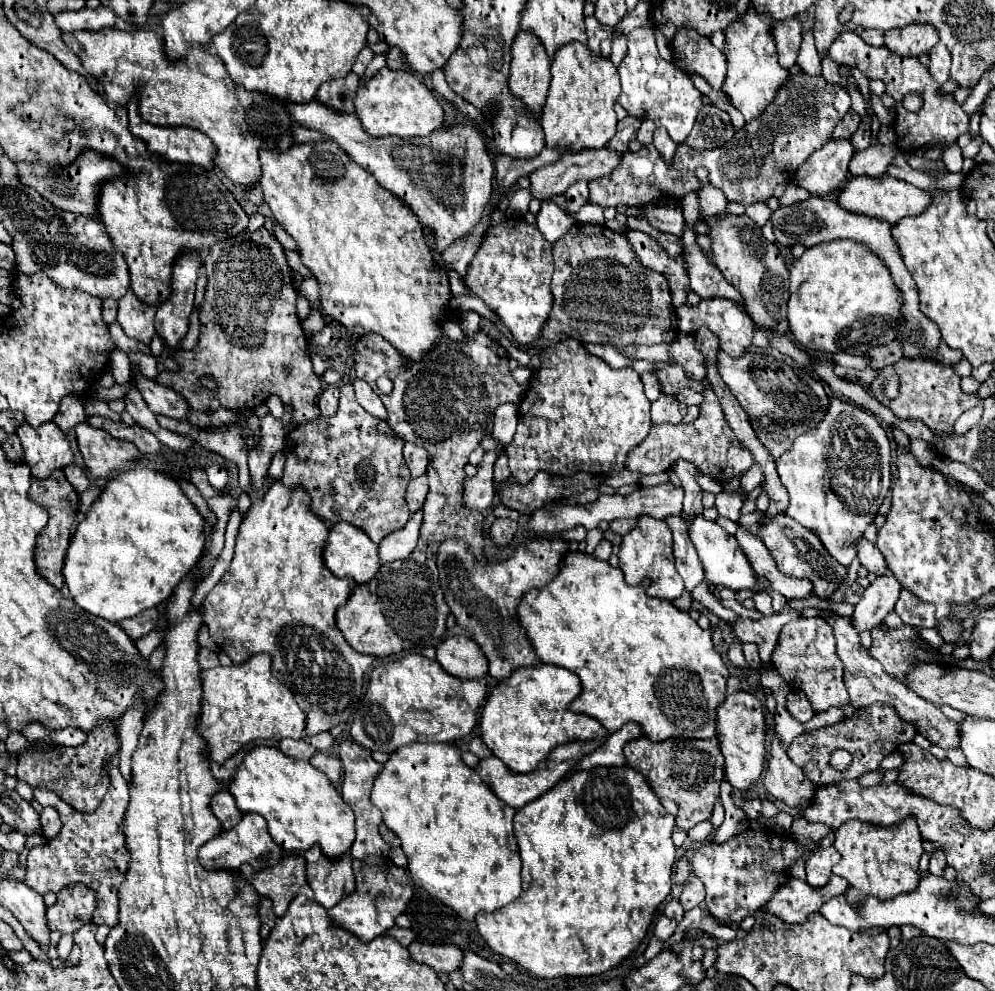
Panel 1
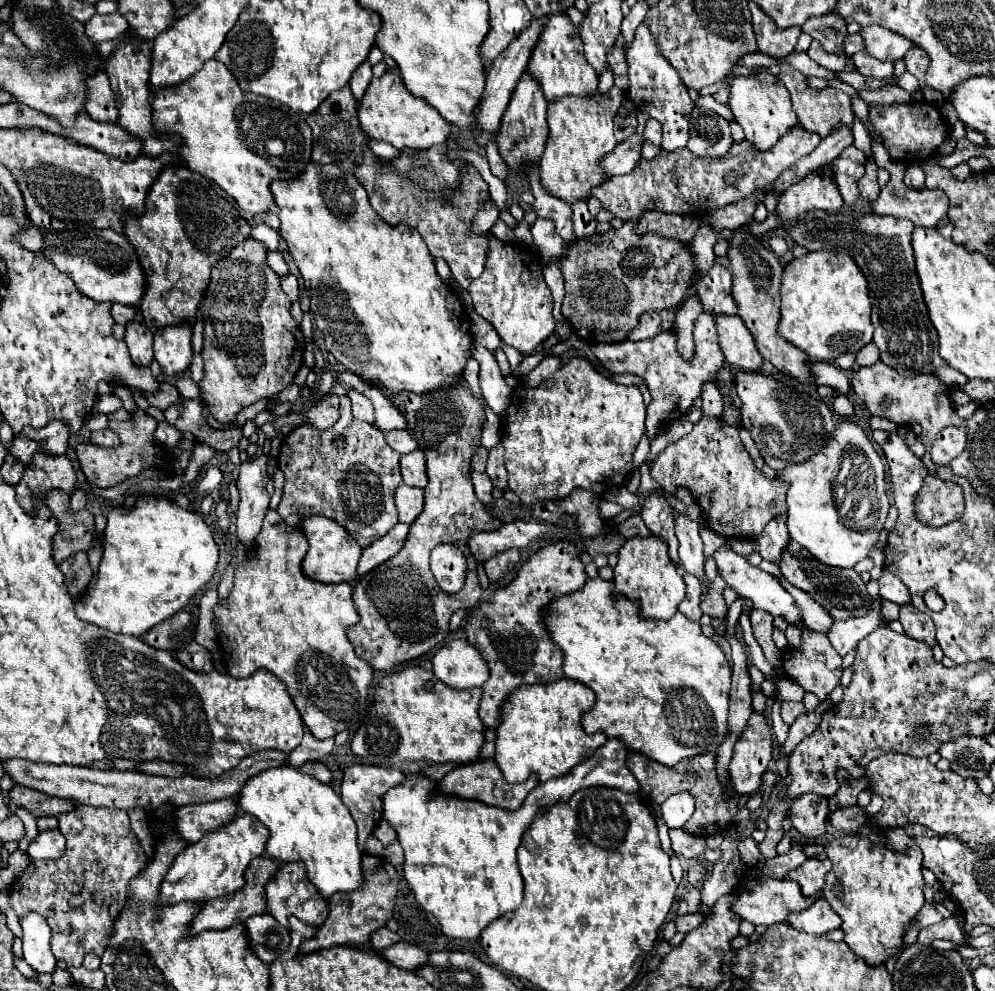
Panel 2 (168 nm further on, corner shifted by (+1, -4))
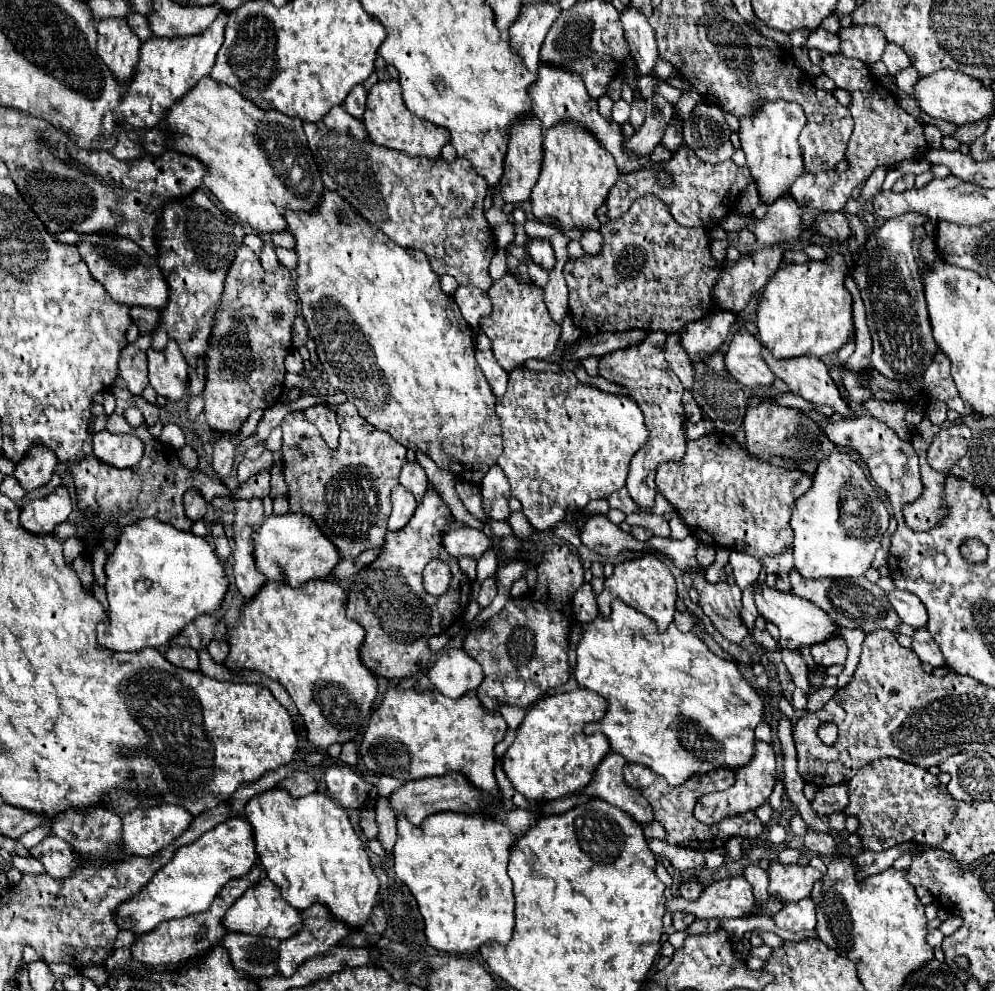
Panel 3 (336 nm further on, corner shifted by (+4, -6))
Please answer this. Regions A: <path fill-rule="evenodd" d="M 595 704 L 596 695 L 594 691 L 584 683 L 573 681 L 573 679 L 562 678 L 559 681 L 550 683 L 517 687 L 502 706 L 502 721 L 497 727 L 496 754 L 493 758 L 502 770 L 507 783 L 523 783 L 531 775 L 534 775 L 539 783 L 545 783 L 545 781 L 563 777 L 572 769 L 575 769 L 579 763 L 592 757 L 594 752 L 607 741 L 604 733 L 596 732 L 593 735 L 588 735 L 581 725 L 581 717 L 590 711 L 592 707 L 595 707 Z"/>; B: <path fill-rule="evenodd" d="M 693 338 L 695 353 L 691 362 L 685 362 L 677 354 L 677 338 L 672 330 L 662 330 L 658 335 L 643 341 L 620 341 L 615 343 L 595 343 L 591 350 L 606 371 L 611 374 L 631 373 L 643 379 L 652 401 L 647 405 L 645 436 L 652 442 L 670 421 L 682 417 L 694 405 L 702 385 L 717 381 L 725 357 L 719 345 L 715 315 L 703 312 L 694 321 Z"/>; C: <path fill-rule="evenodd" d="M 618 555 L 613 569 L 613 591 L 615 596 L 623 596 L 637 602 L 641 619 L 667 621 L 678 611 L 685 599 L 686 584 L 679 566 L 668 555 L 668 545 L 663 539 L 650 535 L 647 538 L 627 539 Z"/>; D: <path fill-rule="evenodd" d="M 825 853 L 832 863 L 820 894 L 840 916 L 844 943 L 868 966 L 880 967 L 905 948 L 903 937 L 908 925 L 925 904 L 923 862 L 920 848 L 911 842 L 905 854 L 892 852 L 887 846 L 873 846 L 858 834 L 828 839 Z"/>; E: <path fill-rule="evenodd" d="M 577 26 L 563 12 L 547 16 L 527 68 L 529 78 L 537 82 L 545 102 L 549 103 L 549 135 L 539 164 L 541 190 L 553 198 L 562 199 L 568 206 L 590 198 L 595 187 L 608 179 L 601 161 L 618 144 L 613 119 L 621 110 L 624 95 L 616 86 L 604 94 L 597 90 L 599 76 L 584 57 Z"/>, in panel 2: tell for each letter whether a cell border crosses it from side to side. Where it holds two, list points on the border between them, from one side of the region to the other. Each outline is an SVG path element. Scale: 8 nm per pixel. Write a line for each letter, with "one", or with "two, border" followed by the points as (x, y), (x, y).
A: one
B: one
C: one
D: one
E: two, border (596, 89), (590, 96), (561, 97), (549, 105)

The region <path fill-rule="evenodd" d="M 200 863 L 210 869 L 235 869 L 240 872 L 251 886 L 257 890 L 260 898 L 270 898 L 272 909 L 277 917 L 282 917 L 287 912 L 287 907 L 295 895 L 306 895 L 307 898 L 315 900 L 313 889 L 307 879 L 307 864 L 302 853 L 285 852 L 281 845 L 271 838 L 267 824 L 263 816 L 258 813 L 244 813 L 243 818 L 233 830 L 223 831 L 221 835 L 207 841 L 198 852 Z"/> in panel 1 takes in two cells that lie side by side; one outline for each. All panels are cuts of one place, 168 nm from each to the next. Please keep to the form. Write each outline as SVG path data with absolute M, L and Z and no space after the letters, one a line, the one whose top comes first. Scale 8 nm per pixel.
M244 813L243 818L233 830L223 831L221 835L207 841L198 852L200 863L210 869L235 869L248 865L254 871L274 867L286 854L281 845L271 838L263 816L258 813Z
M286 852L274 867L254 871L244 865L238 871L251 886L257 890L260 898L270 898L272 909L277 917L287 912L287 907L295 895L306 895L315 900L313 889L307 879L307 864L302 853Z

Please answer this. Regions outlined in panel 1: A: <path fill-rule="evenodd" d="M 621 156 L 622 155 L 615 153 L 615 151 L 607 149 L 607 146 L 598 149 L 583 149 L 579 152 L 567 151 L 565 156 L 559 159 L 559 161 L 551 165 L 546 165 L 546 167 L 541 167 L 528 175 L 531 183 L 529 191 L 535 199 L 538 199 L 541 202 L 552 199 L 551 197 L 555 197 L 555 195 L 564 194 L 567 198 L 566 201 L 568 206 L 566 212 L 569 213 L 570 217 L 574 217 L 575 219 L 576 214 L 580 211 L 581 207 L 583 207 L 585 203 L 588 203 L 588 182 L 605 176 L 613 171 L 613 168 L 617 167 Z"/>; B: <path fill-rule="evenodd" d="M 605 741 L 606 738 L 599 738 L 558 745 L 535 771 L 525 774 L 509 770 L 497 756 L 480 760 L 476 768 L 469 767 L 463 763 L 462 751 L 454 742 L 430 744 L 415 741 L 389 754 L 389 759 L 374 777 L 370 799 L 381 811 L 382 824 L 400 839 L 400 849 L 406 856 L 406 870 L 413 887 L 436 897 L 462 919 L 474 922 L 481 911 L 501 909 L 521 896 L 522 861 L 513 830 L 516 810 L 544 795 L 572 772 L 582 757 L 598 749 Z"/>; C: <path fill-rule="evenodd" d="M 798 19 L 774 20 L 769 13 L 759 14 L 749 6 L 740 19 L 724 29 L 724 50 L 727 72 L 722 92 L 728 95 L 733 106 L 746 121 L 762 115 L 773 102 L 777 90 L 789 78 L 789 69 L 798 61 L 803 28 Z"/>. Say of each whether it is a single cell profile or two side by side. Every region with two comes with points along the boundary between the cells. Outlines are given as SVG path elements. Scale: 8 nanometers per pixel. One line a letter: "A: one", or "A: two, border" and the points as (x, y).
A: two, border (588, 181), (578, 180), (564, 194)
B: two, border (476, 768), (476, 772), (487, 786), (505, 803), (516, 809)
C: two, border (776, 20), (771, 32), (775, 41), (777, 61), (788, 70)

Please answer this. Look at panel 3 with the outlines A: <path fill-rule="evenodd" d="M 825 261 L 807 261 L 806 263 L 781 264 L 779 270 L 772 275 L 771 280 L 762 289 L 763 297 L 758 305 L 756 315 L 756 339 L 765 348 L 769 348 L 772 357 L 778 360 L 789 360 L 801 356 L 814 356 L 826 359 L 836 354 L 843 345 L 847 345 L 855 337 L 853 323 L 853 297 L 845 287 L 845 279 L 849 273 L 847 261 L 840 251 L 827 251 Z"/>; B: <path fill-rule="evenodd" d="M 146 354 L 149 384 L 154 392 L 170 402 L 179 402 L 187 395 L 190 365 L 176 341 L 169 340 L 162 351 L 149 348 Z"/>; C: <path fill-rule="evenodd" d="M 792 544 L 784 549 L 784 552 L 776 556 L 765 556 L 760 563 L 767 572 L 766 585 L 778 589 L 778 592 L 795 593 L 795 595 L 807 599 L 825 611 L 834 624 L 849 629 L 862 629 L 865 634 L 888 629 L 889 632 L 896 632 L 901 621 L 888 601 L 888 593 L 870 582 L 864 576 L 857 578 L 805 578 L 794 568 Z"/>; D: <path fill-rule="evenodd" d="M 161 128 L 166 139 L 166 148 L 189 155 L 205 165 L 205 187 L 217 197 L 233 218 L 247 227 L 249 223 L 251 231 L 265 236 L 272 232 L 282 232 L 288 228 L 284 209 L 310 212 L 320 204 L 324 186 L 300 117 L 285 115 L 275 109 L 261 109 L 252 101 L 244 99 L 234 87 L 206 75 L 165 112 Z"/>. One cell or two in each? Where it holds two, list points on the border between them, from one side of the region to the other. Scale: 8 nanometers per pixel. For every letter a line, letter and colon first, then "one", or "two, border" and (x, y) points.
A: one
B: one
C: two, border (794, 568), (788, 574), (792, 590)
D: one

